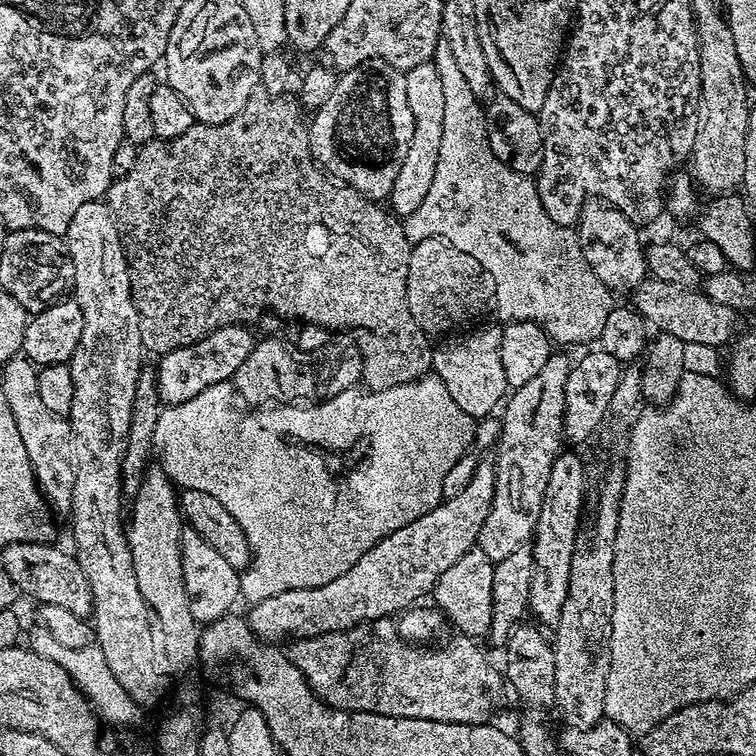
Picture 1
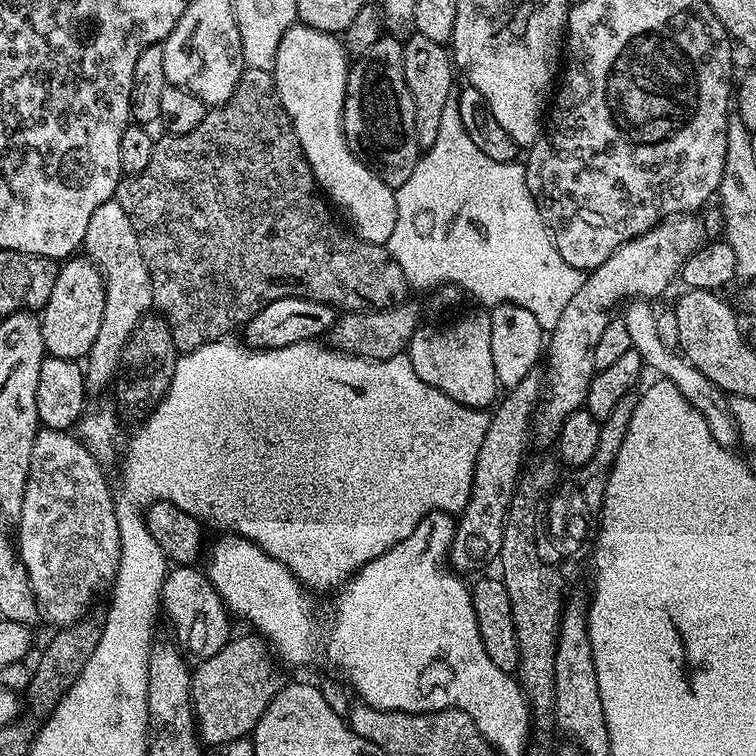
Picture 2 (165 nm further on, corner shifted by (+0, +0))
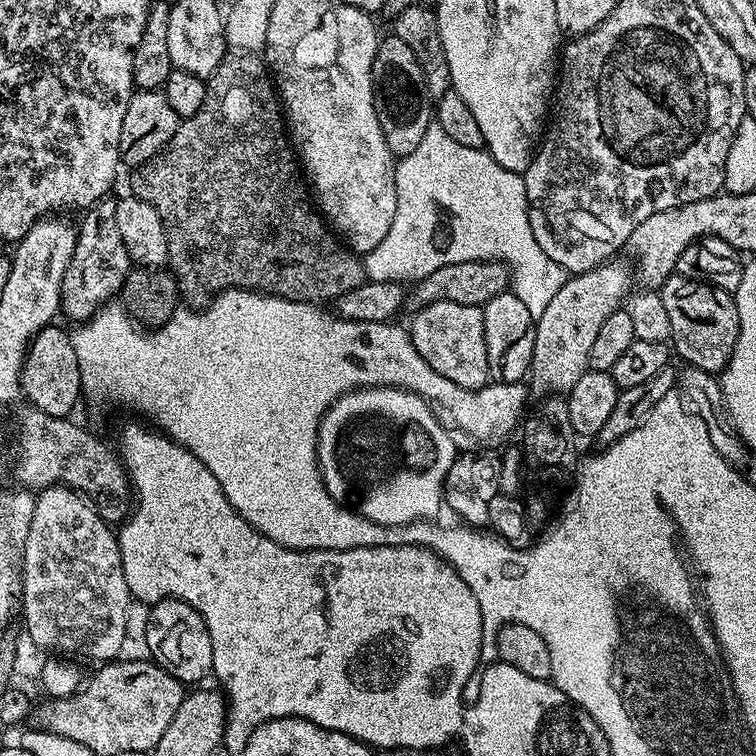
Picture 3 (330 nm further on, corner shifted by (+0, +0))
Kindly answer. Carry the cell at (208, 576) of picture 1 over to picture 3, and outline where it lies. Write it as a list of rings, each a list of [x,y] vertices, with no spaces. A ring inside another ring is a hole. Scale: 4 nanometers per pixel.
[[[159,600],[151,605],[146,622],[146,646],[150,646],[150,657],[161,668],[185,686],[196,686],[212,676],[214,646],[210,646],[210,630],[194,610],[181,600]]]

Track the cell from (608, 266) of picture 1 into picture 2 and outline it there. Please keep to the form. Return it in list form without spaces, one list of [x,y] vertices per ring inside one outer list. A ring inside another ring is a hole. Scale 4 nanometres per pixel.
[[[648,298],[629,300],[622,308],[622,319],[626,322],[626,331],[630,334],[632,348],[638,350],[645,369],[650,373],[657,372],[657,377],[669,380],[685,398],[694,405],[708,423],[712,437],[719,444],[732,446],[738,440],[738,420],[733,416],[729,397],[718,386],[706,378],[706,374],[698,371],[690,361],[685,360],[676,348],[666,346],[662,337],[658,334],[658,322],[656,321],[657,309],[652,308],[653,301]]]

